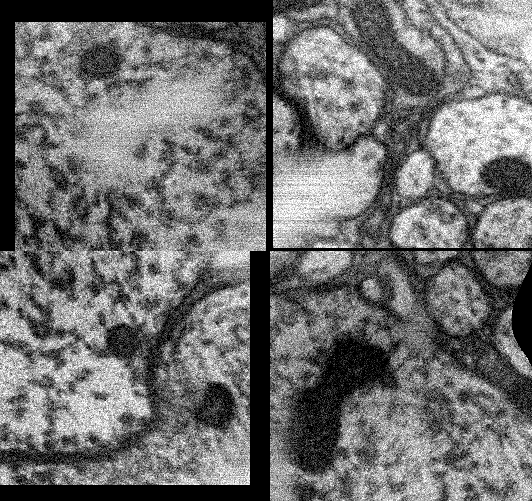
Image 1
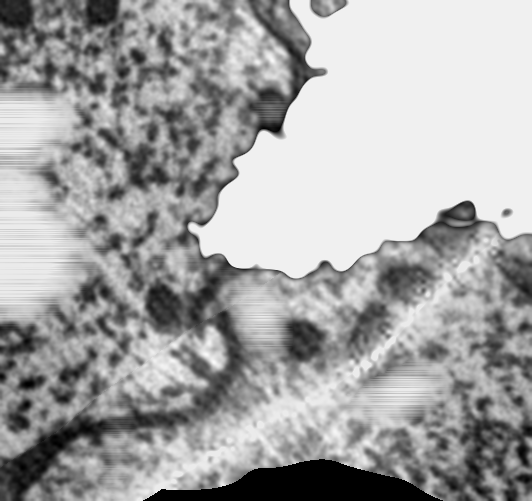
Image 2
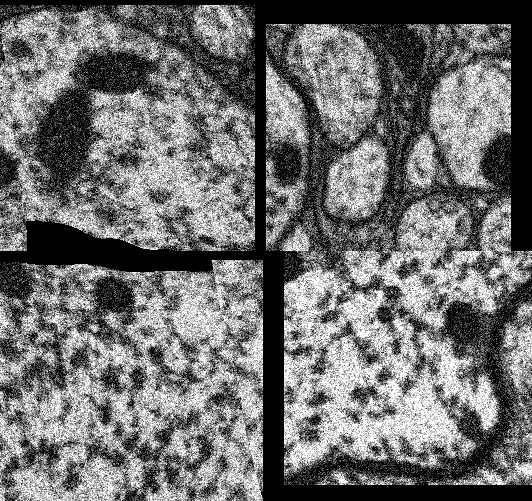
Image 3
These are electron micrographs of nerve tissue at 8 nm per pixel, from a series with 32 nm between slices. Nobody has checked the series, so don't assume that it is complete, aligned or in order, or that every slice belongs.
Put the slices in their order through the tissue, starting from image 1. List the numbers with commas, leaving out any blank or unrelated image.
1, 3, 2

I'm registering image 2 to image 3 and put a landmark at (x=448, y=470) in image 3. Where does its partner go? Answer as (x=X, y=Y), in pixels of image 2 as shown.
(x=189, y=410)

